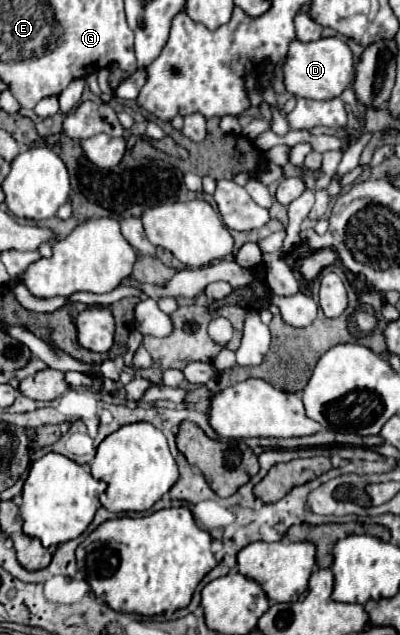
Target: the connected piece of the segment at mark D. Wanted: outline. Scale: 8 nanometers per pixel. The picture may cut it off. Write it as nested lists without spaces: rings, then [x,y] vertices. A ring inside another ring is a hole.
[[[339,37],[317,39],[311,43],[293,41],[289,45],[283,73],[285,73],[285,87],[291,95],[307,99],[335,99],[343,93],[343,89],[353,85],[355,79],[353,53],[347,47],[347,43],[341,41]]]

